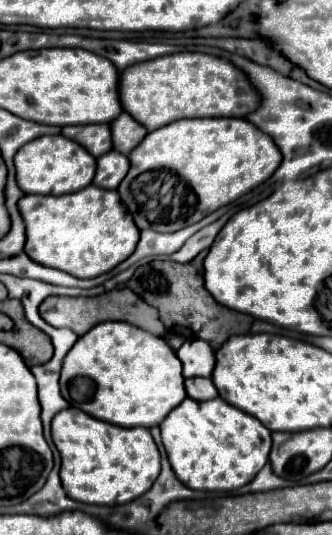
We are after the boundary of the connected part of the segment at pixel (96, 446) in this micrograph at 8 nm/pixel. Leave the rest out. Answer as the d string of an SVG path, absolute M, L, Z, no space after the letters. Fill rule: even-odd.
M75 407L59 411L51 421L53 443L63 457L63 489L75 501L89 505L123 505L155 483L161 465L159 449L145 427L119 427L99 421Z

